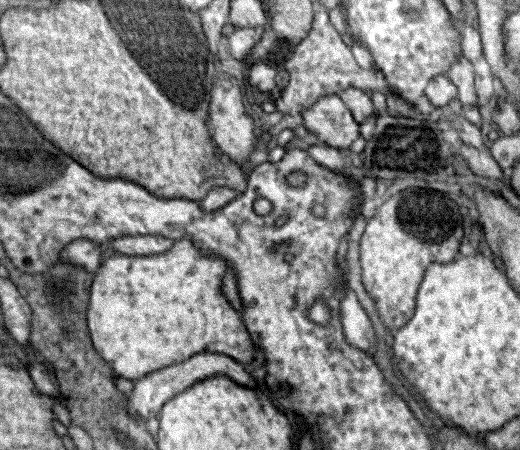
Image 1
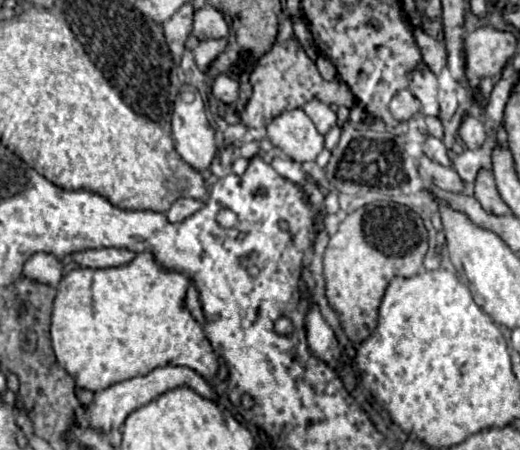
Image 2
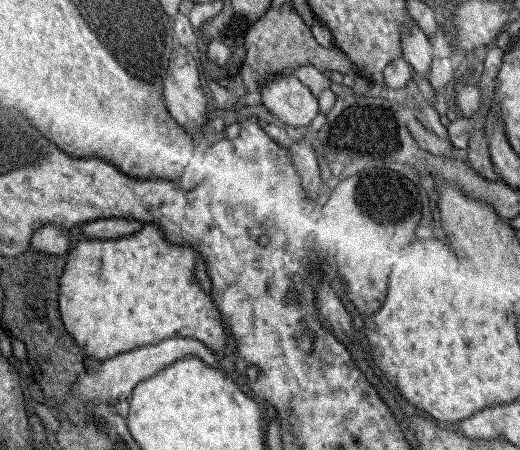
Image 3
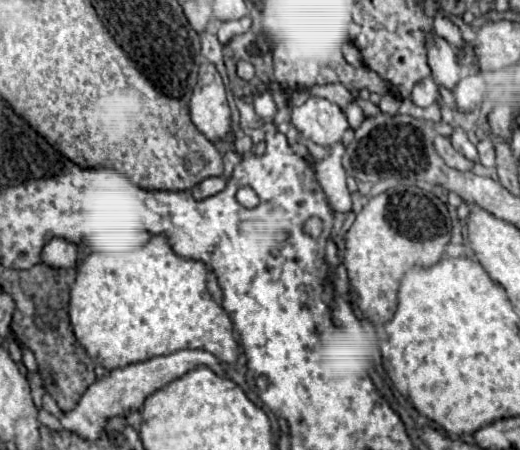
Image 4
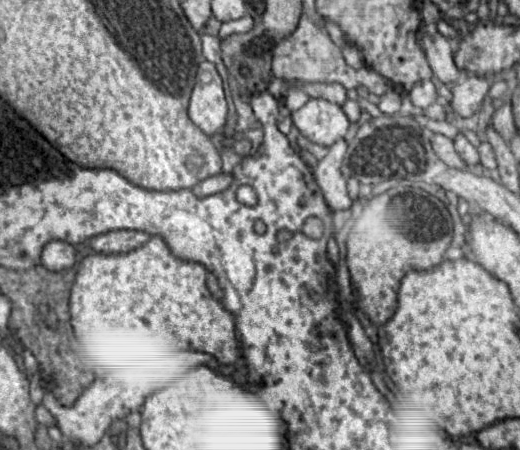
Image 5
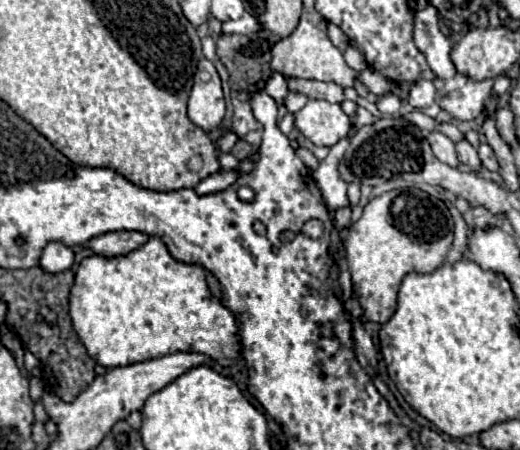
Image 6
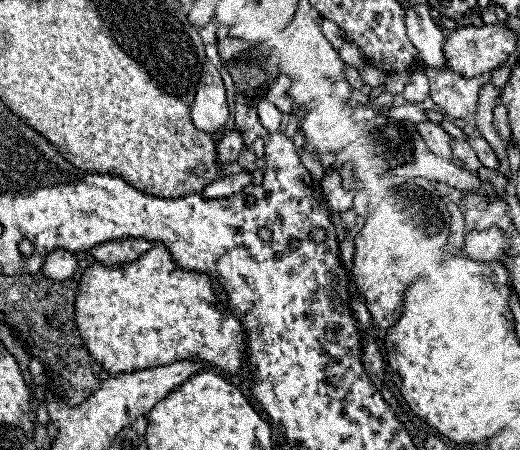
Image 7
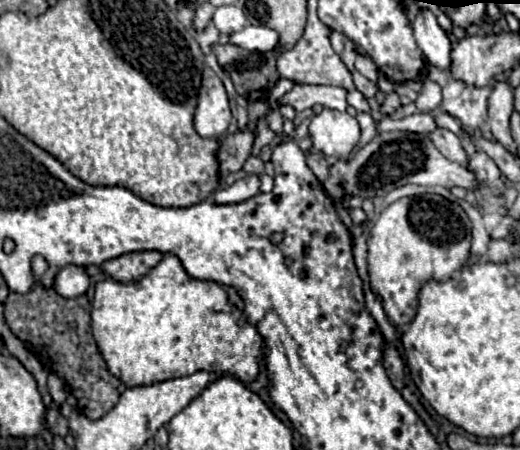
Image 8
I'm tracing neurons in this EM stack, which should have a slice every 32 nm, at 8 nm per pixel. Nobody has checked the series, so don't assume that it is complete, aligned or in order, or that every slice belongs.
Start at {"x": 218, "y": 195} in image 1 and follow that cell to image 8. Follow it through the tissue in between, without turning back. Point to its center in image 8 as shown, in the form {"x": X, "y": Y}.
{"x": 242, "y": 190}

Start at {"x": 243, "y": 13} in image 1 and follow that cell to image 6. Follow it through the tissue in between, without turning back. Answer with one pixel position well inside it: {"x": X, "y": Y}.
{"x": 226, "y": 6}

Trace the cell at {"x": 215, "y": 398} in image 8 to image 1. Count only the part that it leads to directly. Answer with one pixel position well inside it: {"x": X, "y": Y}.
{"x": 232, "y": 446}

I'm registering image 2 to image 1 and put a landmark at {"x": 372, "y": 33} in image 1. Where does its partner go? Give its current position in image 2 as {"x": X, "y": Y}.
{"x": 336, "y": 46}

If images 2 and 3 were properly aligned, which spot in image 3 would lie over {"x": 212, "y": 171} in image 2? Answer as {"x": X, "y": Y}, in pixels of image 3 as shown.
{"x": 204, "y": 137}

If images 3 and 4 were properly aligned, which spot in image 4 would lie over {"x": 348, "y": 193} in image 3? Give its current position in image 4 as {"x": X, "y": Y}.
{"x": 376, "y": 211}

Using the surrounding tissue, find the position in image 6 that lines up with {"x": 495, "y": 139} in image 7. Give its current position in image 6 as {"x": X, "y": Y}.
{"x": 500, "y": 145}

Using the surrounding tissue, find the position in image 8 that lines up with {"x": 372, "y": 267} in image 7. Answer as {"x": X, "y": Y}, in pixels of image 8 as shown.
{"x": 384, "y": 266}

